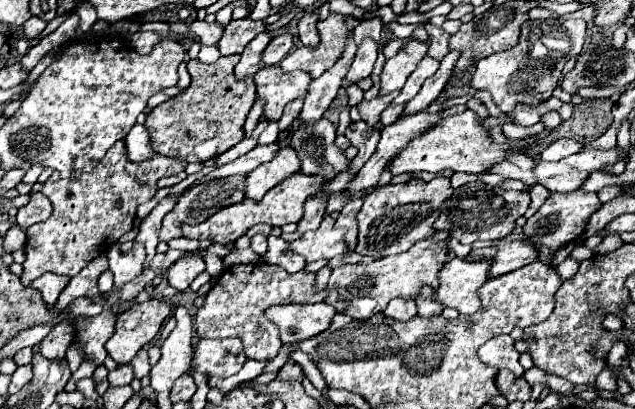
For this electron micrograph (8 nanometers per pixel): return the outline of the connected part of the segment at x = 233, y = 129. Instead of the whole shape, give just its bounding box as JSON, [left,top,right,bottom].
[145,56,255,162]

